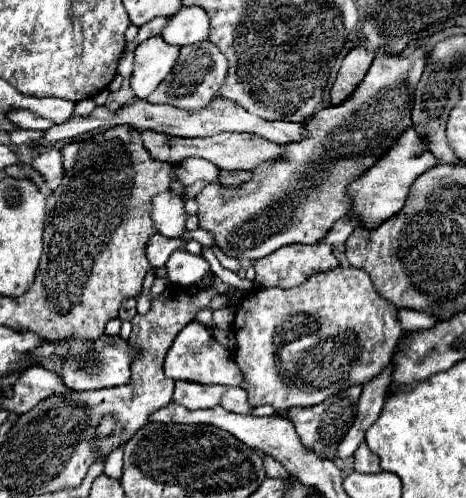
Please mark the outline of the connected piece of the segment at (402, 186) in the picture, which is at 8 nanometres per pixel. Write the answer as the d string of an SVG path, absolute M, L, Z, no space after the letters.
M415 126L407 128L397 138L393 148L385 156L381 156L381 160L377 160L377 164L373 164L373 168L369 168L369 172L361 174L349 186L349 196L353 196L353 208L351 210L361 216L363 226L377 228L377 224L381 224L383 220L393 216L405 204L405 198L407 198L409 188L415 182L415 178L437 164L439 164L439 160L427 148L425 140L417 134Z

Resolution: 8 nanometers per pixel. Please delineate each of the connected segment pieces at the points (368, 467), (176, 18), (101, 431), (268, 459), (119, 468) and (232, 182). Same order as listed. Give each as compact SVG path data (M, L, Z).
M363 442L363 444L357 448L357 452L355 452L355 470L357 470L357 472L363 472L363 474L381 472L377 456L367 448L365 442Z
M189 6L181 8L177 14L173 14L163 28L161 36L167 44L175 46L187 46L205 40L209 34L209 16L203 8Z
M103 416L101 424L97 428L97 440L103 440L105 436L111 436L117 430L117 420L113 416Z
M265 456L263 458L263 464L265 464L265 472L269 478L287 478L287 470L281 462L277 462L273 456Z
M117 446L105 460L105 474L113 480L121 480L123 472L123 446Z
M219 170L217 184L223 184L223 188L241 188L243 186L243 182L237 180L233 172L227 172L227 170Z

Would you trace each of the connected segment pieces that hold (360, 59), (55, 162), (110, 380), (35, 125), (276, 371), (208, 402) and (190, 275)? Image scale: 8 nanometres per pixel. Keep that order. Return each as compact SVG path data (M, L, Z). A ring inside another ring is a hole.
M363 46L353 48L345 56L345 60L343 60L343 64L339 68L337 80L335 80L333 88L331 88L331 102L335 106L345 102L355 92L355 88L361 84L367 70L371 68L373 60L375 60L375 54L371 50L367 50L367 48L363 48Z
M49 148L45 152L41 152L37 156L37 160L33 160L31 164L47 182L47 186L51 190L55 190L61 184L63 178L63 164L61 164L61 150L57 148Z
M101 336L97 342L85 344L83 340L71 340L71 352L63 358L63 370L59 372L65 386L71 390L101 390L127 384L131 378L131 362L137 350L129 350L129 344L119 336Z
M11 110L11 112L7 112L7 118L17 128L27 128L27 130L49 130L53 126L51 120L41 118L29 110Z
M337 266L333 270L327 270L327 272L317 272L313 274L311 278L307 278L301 286L297 288L289 288L289 290L281 290L281 288L255 288L251 290L235 308L235 322L233 322L233 332L235 332L235 338L237 338L237 348L233 352L237 364L241 366L241 370L245 372L245 390L249 394L249 404L253 406L263 406L263 404L269 404L273 406L275 410L287 410L287 408L295 408L295 406L315 406L315 404L321 404L325 402L329 396L353 386L353 384L365 384L369 382L371 378L375 378L377 374L381 374L381 370L389 364L391 360L391 354L397 346L397 340L405 334L405 330L401 328L401 322L399 322L399 308L395 304L391 304L389 300L385 300L383 296L377 294L377 290L373 288L373 282L369 276L365 276L363 270L359 268L343 268L343 266ZM301 318L313 318L317 322L317 328L305 328Z
M183 380L175 382L173 400L189 410L197 408L215 408L219 406L225 394L225 386L203 386L203 384L185 384Z
M175 250L171 258L167 260L165 268L167 268L167 278L171 284L193 286L205 276L205 272L209 270L209 264L203 256L193 256L189 252Z

